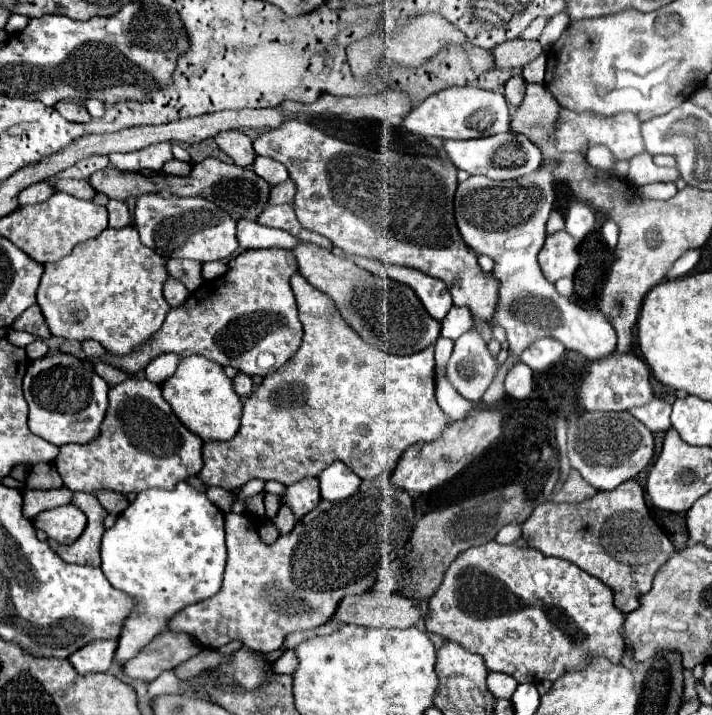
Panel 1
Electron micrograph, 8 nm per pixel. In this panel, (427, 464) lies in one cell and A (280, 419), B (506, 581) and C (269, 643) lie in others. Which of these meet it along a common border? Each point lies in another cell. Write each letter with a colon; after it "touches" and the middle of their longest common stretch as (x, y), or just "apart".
A: touches (417, 443)
B: apart
C: touches (404, 491)

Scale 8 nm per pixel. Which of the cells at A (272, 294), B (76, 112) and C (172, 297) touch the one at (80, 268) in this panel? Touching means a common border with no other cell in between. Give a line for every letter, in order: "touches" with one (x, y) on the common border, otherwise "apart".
A: touches (145, 341)
B: apart
C: touches (162, 292)

